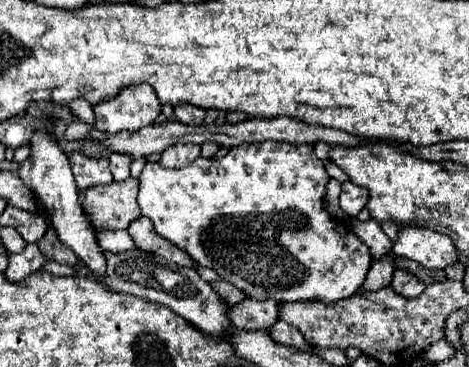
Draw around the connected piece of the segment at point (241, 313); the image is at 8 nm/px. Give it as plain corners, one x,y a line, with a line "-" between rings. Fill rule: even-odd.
245,299
243,303
229,309
229,319
237,329
245,331
269,329
275,321
279,321
279,303

